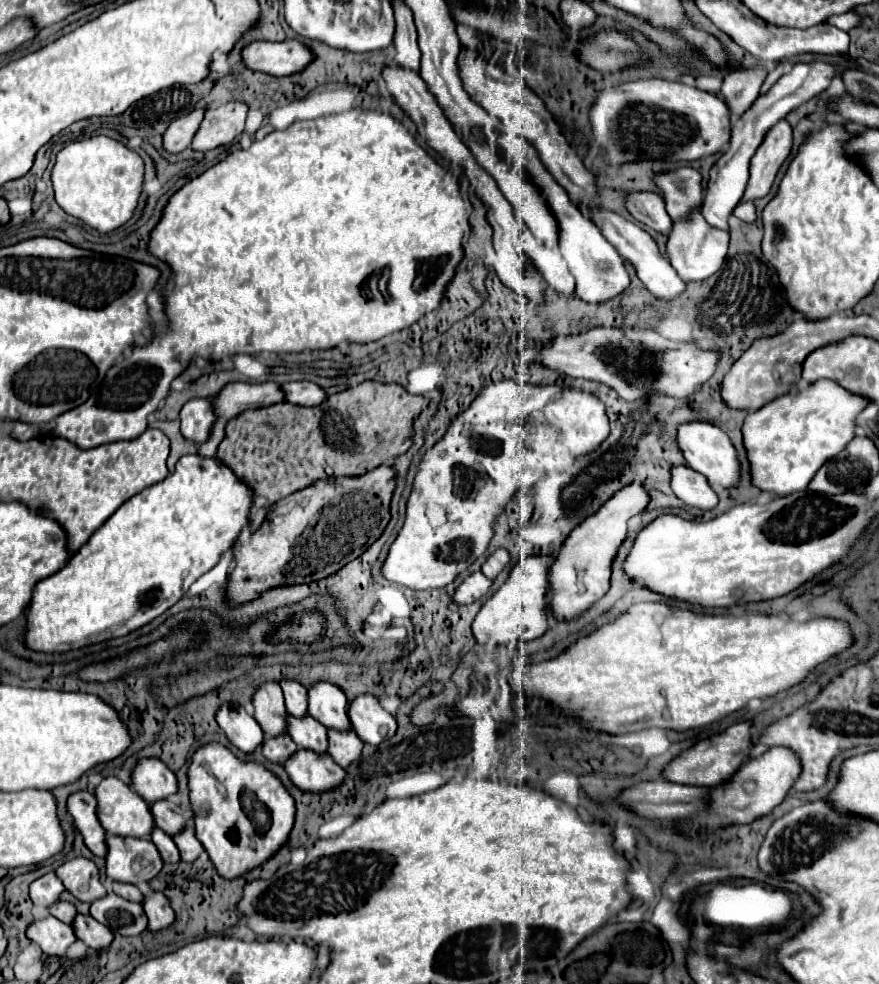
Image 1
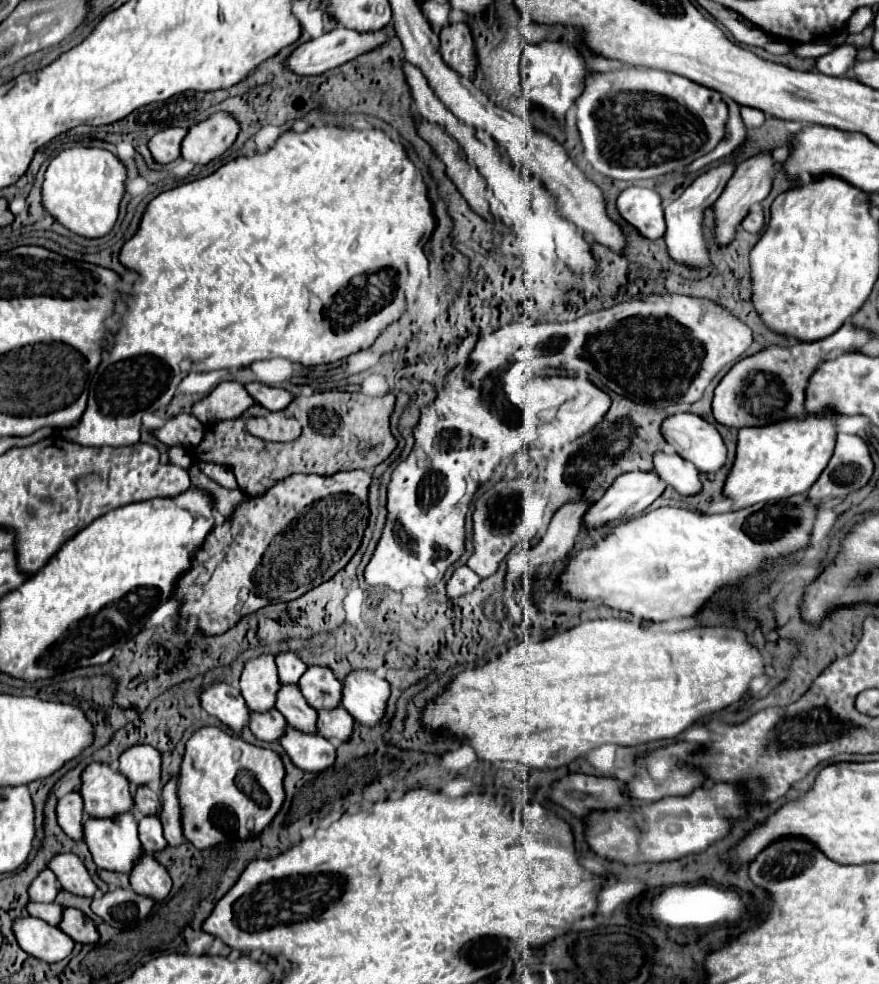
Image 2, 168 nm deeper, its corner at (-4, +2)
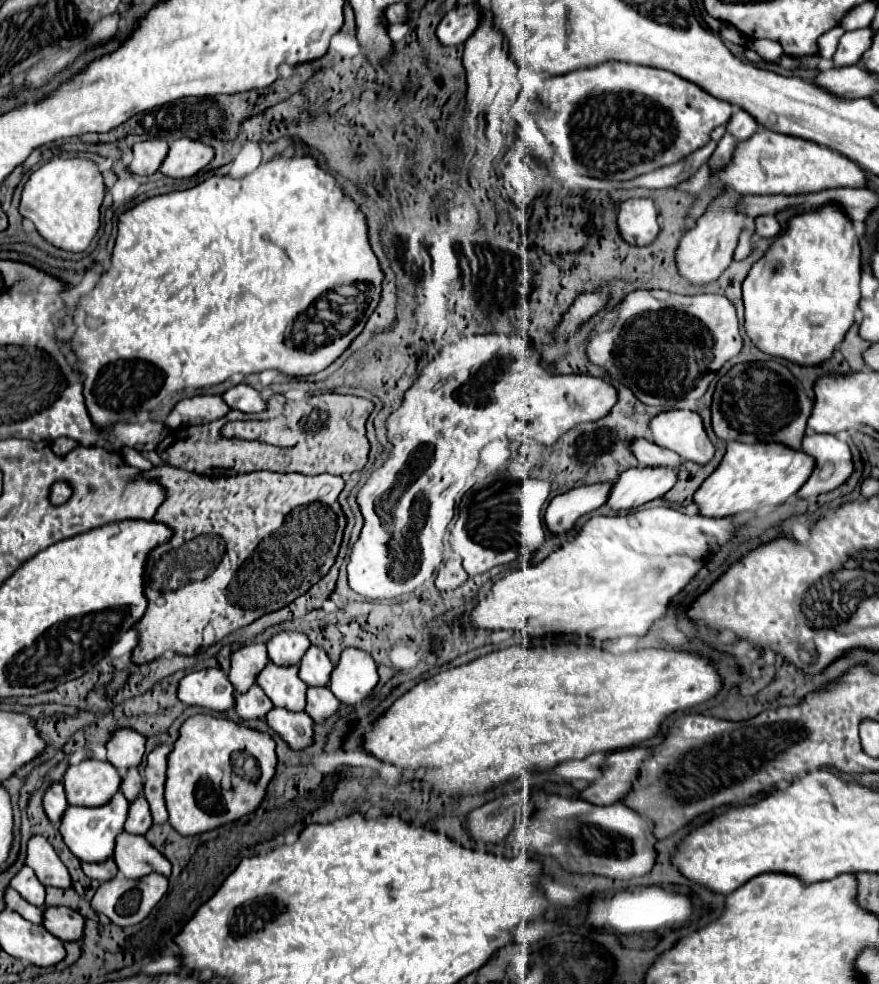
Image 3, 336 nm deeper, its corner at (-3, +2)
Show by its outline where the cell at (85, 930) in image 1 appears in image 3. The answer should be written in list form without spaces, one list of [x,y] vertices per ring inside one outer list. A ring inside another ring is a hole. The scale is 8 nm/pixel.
[[[55,906],[55,908],[45,908],[43,926],[63,942],[77,942],[83,940],[85,918],[71,908]]]

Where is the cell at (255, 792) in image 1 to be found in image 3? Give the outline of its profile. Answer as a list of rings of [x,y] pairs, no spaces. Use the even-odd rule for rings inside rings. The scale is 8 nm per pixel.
[[[209,714],[189,718],[167,760],[169,824],[183,836],[197,836],[255,812],[265,800],[275,766],[275,742],[269,734]]]

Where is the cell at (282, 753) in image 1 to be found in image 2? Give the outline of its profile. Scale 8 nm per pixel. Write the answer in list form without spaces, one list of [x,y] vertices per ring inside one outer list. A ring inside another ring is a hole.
[[[272,708],[266,712],[250,712],[248,726],[258,740],[274,742],[282,736],[282,732],[286,728],[286,720],[284,720],[284,716],[280,716],[280,712],[276,708]]]

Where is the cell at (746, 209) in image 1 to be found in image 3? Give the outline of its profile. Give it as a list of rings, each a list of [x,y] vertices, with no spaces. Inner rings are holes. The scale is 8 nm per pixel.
[[[767,214],[767,216],[757,216],[757,218],[753,218],[753,230],[755,230],[759,236],[763,236],[763,238],[775,238],[775,236],[779,234],[781,226],[779,226],[779,222],[775,220],[775,216]]]

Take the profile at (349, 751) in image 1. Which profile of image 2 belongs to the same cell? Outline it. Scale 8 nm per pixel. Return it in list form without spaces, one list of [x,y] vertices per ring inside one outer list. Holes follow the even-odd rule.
[[[330,708],[330,710],[318,710],[318,720],[316,720],[316,728],[318,734],[322,734],[324,738],[332,740],[348,740],[348,736],[352,734],[352,726],[354,726],[354,718],[342,708]]]

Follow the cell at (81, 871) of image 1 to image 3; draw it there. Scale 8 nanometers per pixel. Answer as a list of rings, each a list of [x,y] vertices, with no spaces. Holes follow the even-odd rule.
[[[33,836],[27,846],[27,866],[31,866],[45,886],[55,888],[73,888],[71,876],[57,856],[57,852],[51,848],[51,844],[43,836]]]

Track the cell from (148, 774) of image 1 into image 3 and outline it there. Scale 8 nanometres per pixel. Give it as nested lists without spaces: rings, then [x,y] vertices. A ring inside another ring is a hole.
[[[121,728],[113,732],[111,740],[107,742],[107,760],[121,774],[127,768],[139,768],[143,756],[145,756],[145,738],[131,728]]]

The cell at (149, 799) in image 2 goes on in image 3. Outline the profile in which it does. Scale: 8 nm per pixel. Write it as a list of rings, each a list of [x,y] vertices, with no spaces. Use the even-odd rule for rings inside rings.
[[[127,770],[125,774],[123,774],[123,782],[121,782],[121,792],[123,792],[123,796],[131,802],[131,800],[135,800],[135,796],[139,796],[141,794],[141,788],[143,788],[143,782],[141,782],[143,778],[141,778],[141,774],[139,774],[139,770]]]

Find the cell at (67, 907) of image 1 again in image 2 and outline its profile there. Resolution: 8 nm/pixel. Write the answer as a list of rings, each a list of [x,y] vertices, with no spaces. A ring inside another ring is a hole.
[[[28,902],[26,904],[26,910],[30,916],[34,918],[40,918],[48,924],[58,924],[60,922],[60,912],[64,910],[62,906],[58,906],[56,902],[50,902],[50,904],[38,904],[38,902]]]

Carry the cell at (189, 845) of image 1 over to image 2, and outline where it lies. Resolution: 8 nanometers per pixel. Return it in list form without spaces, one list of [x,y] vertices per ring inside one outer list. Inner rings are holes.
[[[172,776],[162,788],[162,794],[160,794],[162,808],[158,814],[164,828],[164,838],[172,846],[184,842],[184,834],[180,834],[180,804],[176,800],[176,788],[178,788],[178,778]]]

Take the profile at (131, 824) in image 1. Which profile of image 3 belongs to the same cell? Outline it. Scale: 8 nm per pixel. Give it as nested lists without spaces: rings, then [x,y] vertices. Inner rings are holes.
[[[83,760],[69,766],[63,780],[71,806],[95,808],[109,804],[111,796],[121,788],[121,774],[109,762]]]

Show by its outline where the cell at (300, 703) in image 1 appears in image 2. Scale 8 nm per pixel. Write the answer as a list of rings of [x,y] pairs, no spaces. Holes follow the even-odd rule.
[[[280,652],[274,656],[276,666],[278,666],[278,676],[282,684],[298,684],[300,676],[306,670],[306,664],[300,660],[296,652]]]

